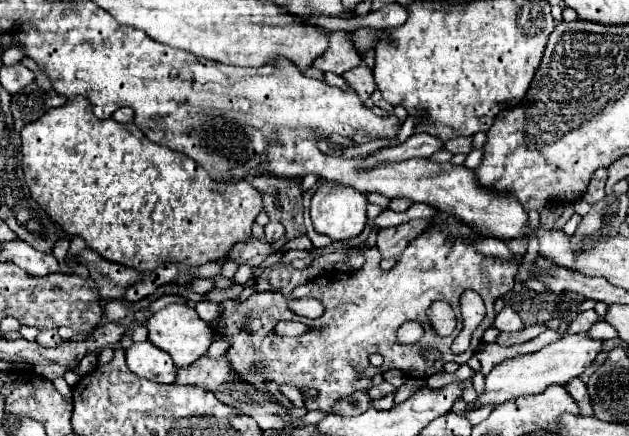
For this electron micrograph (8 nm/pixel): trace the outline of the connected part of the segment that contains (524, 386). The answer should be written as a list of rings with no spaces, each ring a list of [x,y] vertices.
[[[574,333],[574,335],[564,335],[562,339],[546,345],[538,353],[506,359],[504,363],[496,365],[490,371],[490,375],[486,375],[486,391],[478,395],[478,403],[468,405],[468,409],[472,411],[490,403],[504,403],[520,395],[538,395],[550,385],[566,385],[572,379],[580,377],[584,369],[594,363],[600,351],[602,351],[602,339],[592,339],[588,333]]]

